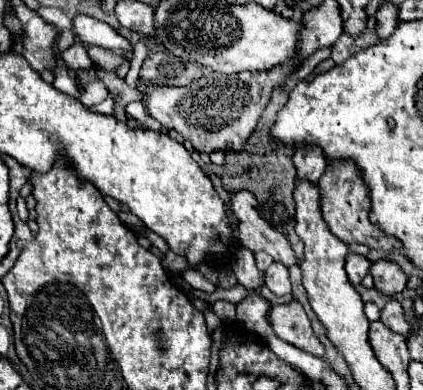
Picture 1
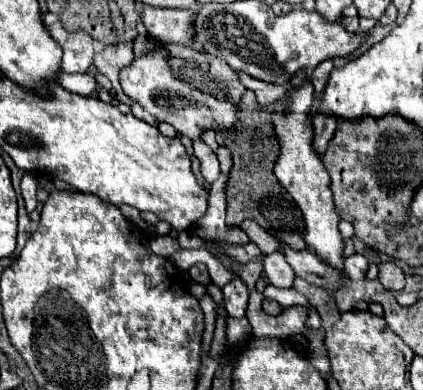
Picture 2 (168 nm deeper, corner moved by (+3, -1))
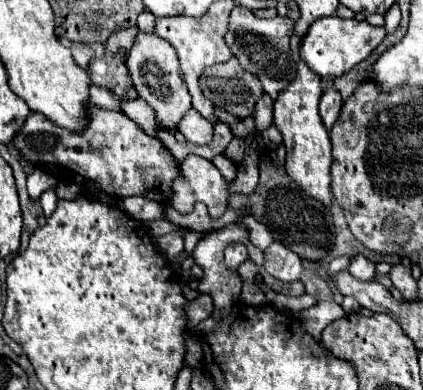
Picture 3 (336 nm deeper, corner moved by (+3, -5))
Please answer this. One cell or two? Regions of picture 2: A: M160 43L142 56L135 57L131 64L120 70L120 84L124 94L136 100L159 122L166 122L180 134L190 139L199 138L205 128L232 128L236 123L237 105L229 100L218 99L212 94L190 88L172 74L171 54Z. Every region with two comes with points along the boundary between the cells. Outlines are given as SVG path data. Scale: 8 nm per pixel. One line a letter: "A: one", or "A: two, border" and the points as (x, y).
A: one

